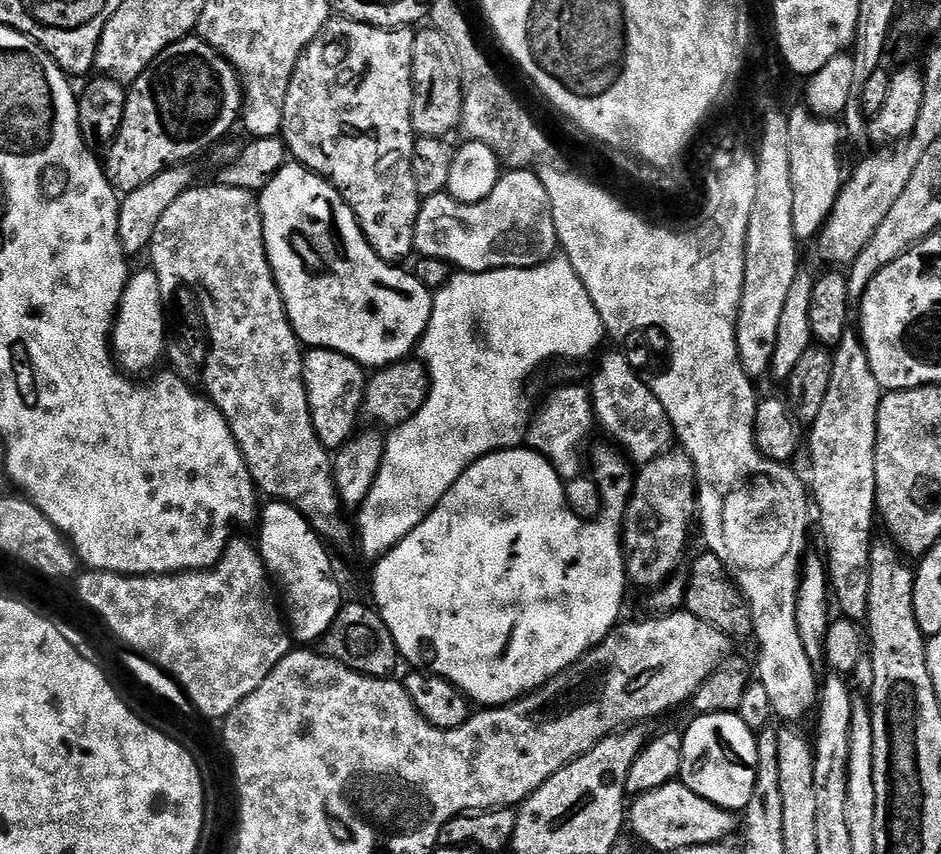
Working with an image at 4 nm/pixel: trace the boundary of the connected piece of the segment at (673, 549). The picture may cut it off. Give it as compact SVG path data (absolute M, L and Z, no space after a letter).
M669 450L639 469L621 529L627 576L633 585L636 584L642 588L648 588L647 590L654 590L661 587L671 577L686 548L688 524L691 520L694 520L697 504L696 468L686 452Z

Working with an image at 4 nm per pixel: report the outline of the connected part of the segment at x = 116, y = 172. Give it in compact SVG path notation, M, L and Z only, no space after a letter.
M195 34L162 50L162 54L158 54L154 62L150 62L148 69L137 80L131 81L126 95L128 101L124 107L120 132L107 149L108 161L105 159L102 164L104 177L120 194L138 190L168 168L192 162L188 160L202 155L207 148L215 149L235 124L237 127L242 116L240 77L220 53Z

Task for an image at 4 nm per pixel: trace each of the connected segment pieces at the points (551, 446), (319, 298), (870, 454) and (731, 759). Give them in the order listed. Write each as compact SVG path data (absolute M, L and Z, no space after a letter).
M564 384L561 388L556 388L541 404L535 409L532 420L528 423L528 434L526 437L527 447L532 451L542 454L554 466L554 470L560 475L561 480L578 479L586 468L586 448L584 452L584 443L588 440L590 428L595 429L596 411L592 409L592 393L587 387L580 384Z
M289 162L284 164L282 170L278 170L278 174L274 174L274 178L270 178L268 185L259 192L258 203L260 218L264 227L264 245L266 246L268 261L272 267L278 290L284 299L284 309L288 315L288 321L294 330L294 334L300 339L301 345L308 348L334 350L338 354L348 356L351 360L357 360L361 366L368 370L379 370L388 368L391 364L399 364L409 359L417 351L420 340L424 336L424 331L428 329L428 323L430 322L433 293L411 271L403 272L400 269L403 267L393 266L389 261L381 260L378 253L368 245L368 239L365 238L364 231L360 228L354 210L350 210L350 206L340 196L340 191L333 184L323 180L310 169L304 168L298 163Z
M849 328L844 332L843 337L840 339L839 344L833 351L833 360L831 368L830 386L826 392L826 398L822 402L822 409L816 412L816 415L811 421L812 430L810 432L810 438L806 440L806 446L810 448L810 462L812 464L812 484L810 480L810 492L816 507L820 512L820 530L822 536L826 542L826 546L830 550L836 550L832 554L832 560L830 562L830 574L828 574L829 587L842 610L841 615L845 619L849 619L853 622L863 621L867 617L868 613L868 594L869 594L869 576L866 572L861 570L862 562L857 558L858 554L861 556L867 555L874 542L872 537L872 530L874 528L874 522L876 523L876 471L874 470L874 462L876 461L876 438L877 438L877 410L880 405L880 397L882 395L882 389L877 379L874 378L873 372L870 370L869 359L866 358L866 352L864 344L861 343L859 333L852 328Z
M715 712L714 714L706 714L705 716L697 715L696 721L689 726L688 729L683 729L682 735L684 738L684 745L682 746L682 766L680 767L679 779L690 790L694 790L694 794L698 794L702 798L706 798L710 802L714 802L720 808L726 808L729 810L747 809L750 798L754 794L754 782L756 781L756 772L758 770L758 746L756 745L758 736L754 731L754 728L747 725L740 716L735 712Z

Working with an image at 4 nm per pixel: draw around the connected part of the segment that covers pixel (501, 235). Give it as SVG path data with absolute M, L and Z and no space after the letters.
M505 171L498 186L482 202L459 204L447 191L427 197L420 205L414 230L415 251L421 257L442 260L455 266L460 272L493 272L499 268L524 268L524 224L520 224L520 200L524 200L524 176L511 176Z

